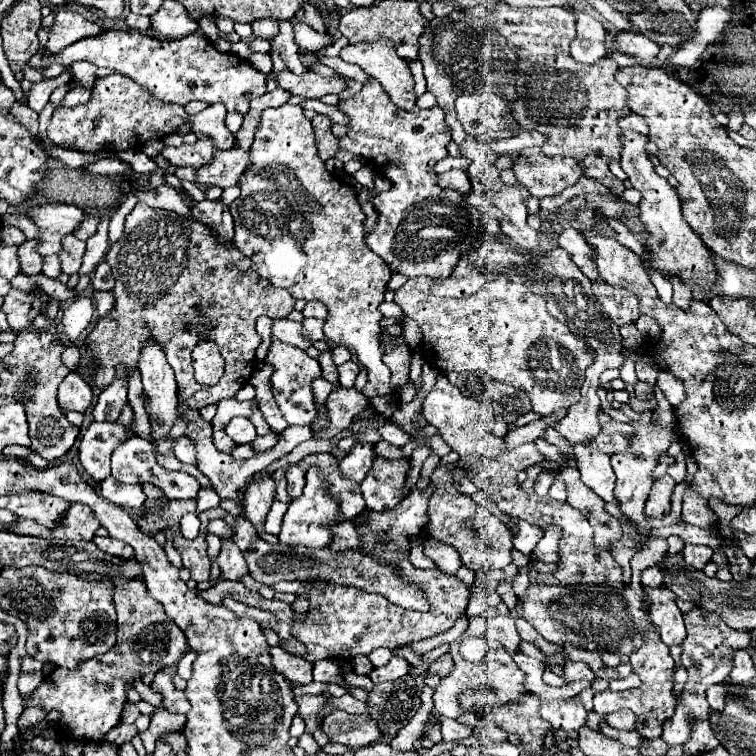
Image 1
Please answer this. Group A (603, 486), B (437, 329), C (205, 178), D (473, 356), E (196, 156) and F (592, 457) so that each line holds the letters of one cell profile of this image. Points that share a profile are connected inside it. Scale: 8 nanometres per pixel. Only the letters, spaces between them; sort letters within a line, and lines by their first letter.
A F
B D
C
E

